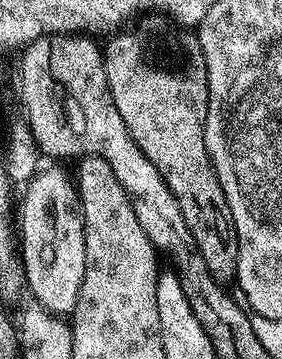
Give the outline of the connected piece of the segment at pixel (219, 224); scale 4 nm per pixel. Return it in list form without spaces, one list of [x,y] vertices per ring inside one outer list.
[[[178,24],[166,25],[147,26],[144,30],[128,29],[116,33],[108,41],[112,42],[103,50],[103,63],[109,92],[113,96],[113,104],[117,104],[117,112],[121,112],[121,120],[125,120],[125,128],[129,128],[129,136],[133,136],[137,148],[149,156],[149,164],[161,172],[169,192],[173,192],[181,208],[181,216],[185,216],[185,224],[189,224],[189,232],[193,232],[193,240],[197,240],[197,248],[213,280],[231,284],[235,282],[237,272],[239,237],[229,212],[229,204],[225,200],[225,192],[221,188],[221,180],[217,180],[217,172],[205,144],[209,100],[205,52],[201,52],[198,33]]]

